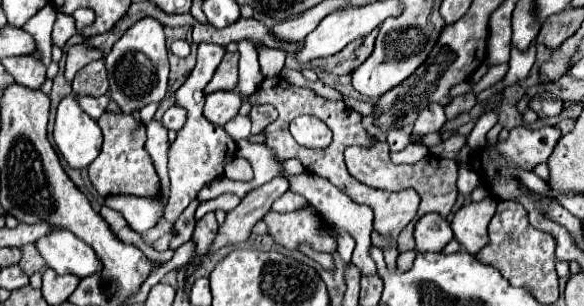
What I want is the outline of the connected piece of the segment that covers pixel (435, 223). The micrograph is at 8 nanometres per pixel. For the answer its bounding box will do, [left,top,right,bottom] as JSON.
[415,213,453,253]

